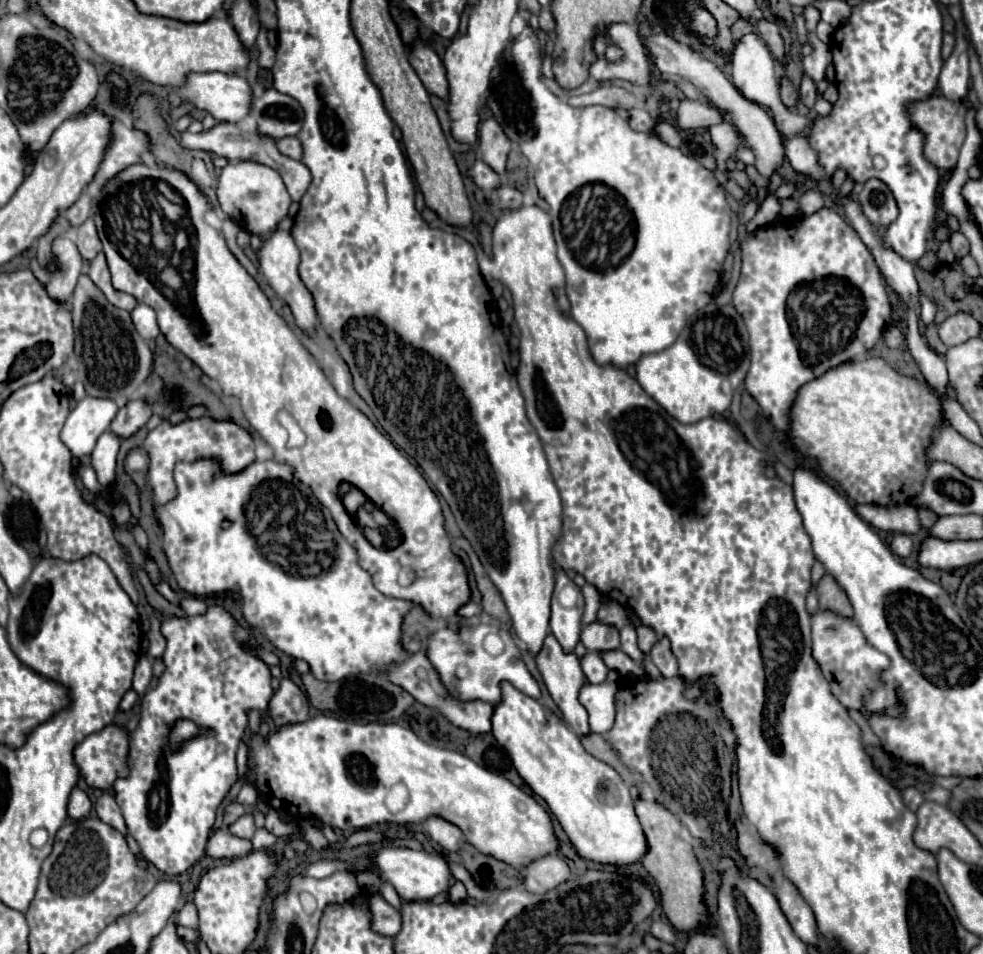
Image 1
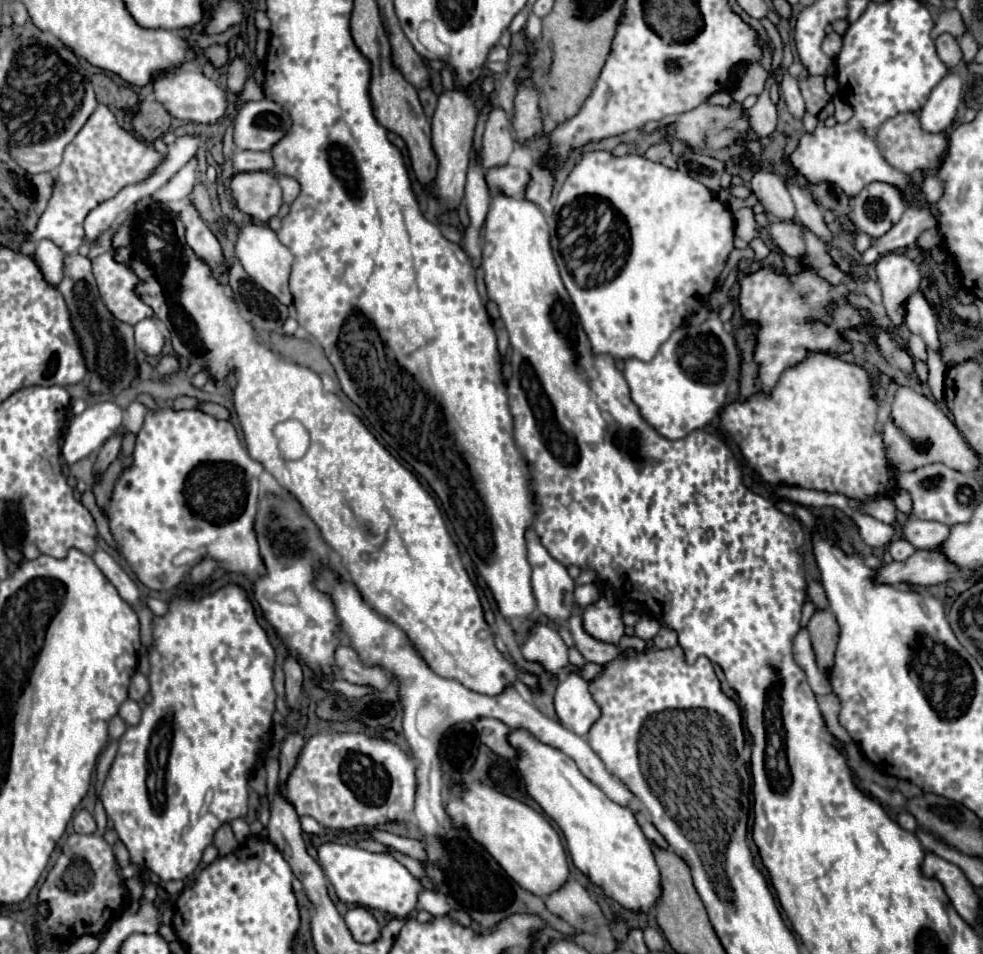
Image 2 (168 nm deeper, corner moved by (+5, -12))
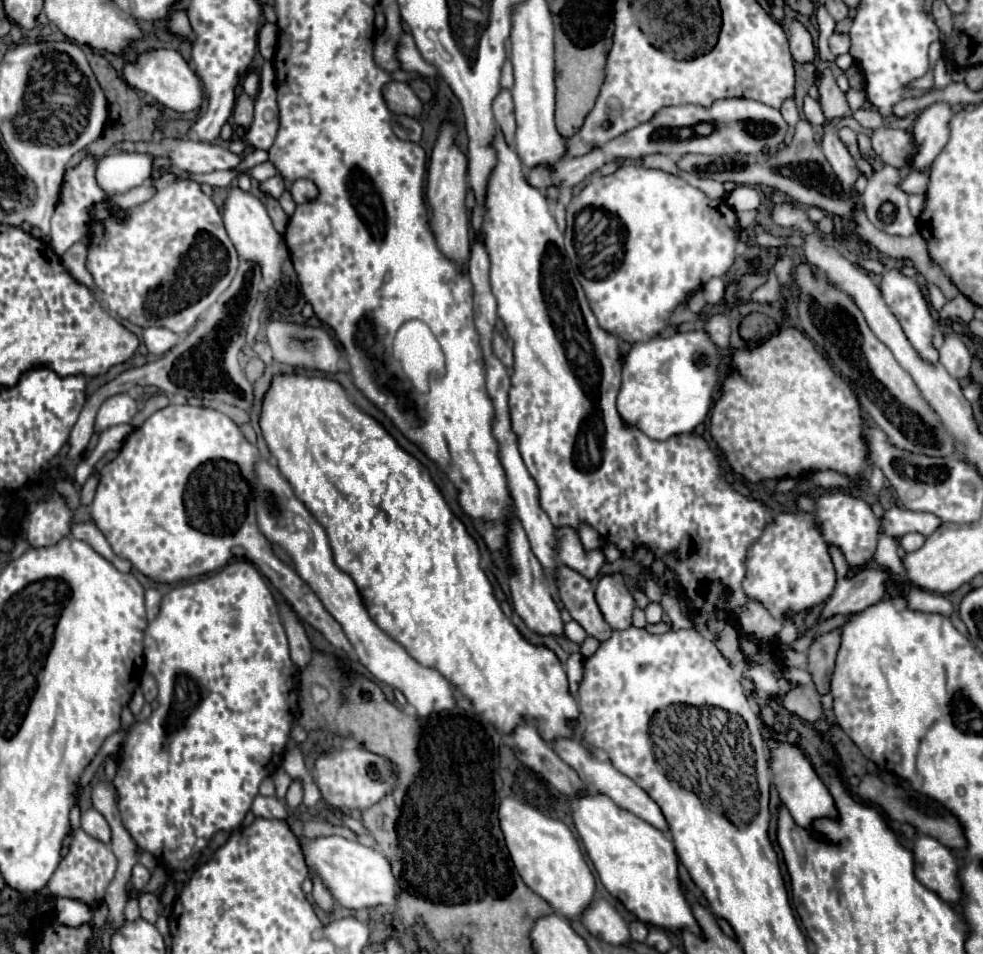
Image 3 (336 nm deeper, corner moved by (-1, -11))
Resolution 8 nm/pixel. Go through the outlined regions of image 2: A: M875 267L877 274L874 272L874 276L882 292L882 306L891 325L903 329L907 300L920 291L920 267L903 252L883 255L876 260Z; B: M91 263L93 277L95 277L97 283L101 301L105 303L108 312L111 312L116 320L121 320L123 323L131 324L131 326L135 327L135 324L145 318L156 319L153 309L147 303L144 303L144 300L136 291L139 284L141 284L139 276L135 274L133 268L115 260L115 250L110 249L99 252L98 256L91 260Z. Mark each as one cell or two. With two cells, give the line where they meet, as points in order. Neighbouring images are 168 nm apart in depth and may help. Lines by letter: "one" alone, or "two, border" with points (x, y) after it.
A: one
B: one

